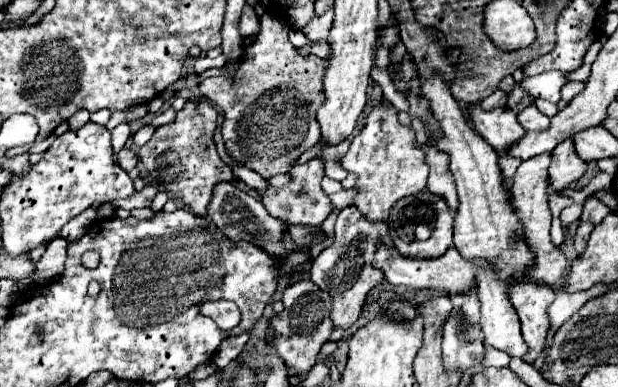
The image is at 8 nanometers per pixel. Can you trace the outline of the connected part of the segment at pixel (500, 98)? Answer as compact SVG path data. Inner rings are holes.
M496 91L494 95L490 95L490 97L486 97L486 101L482 101L482 107L484 109L494 109L494 107L504 107L504 103L506 103L506 93L504 91Z

